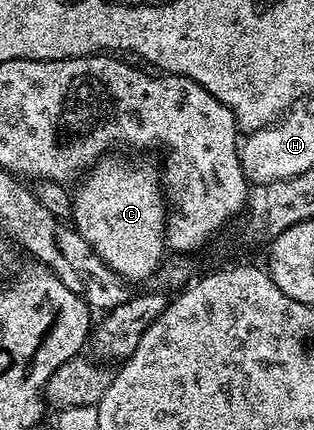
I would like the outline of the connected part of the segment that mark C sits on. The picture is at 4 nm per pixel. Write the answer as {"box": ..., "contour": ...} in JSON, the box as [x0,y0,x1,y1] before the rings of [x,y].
{"box":[70,155,169,283],"contour":[[[116,155],[101,157],[83,174],[74,189],[70,219],[82,239],[118,276],[137,283],[146,280],[156,268],[157,272],[165,260],[169,206],[157,166],[155,169],[140,161],[112,156]]]}

